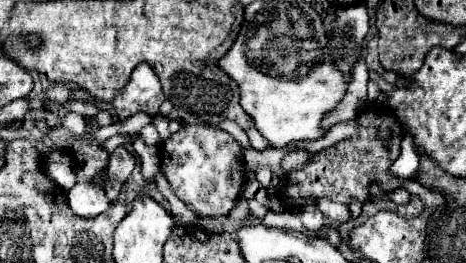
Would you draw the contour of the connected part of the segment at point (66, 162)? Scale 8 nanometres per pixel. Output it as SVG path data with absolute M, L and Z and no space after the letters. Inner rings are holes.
M48 151L46 159L44 159L44 167L50 175L50 179L60 185L62 189L72 189L72 185L76 183L76 175L74 175L74 163L72 157L66 151Z

